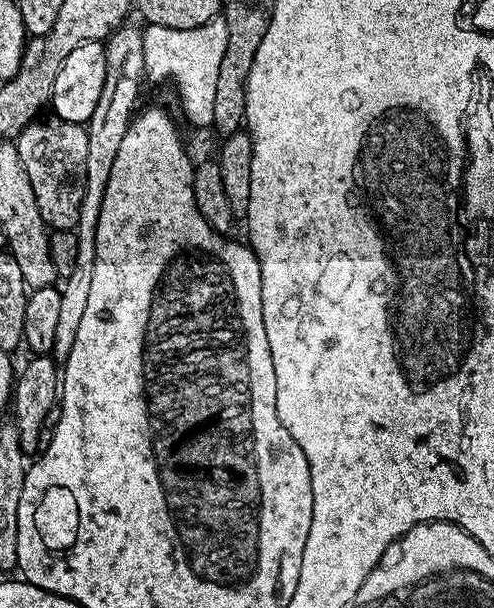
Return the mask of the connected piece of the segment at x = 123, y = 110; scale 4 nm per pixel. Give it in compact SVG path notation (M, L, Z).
M131 23L124 24L115 30L105 42L107 46L107 74L105 87L101 87L101 99L97 99L97 107L87 120L87 142L89 151L85 154L85 195L82 196L81 214L75 228L78 237L77 260L71 275L62 282L61 306L59 322L56 324L56 338L51 355L56 362L64 363L69 351L76 342L78 324L85 312L85 303L89 301L89 292L93 283L93 269L96 267L96 231L100 218L101 200L104 198L105 185L109 183L109 175L113 172L113 163L117 160L117 150L121 147L121 139L125 139L125 131L131 126L137 109L135 103L139 99L139 88L145 85L143 71L143 34Z

